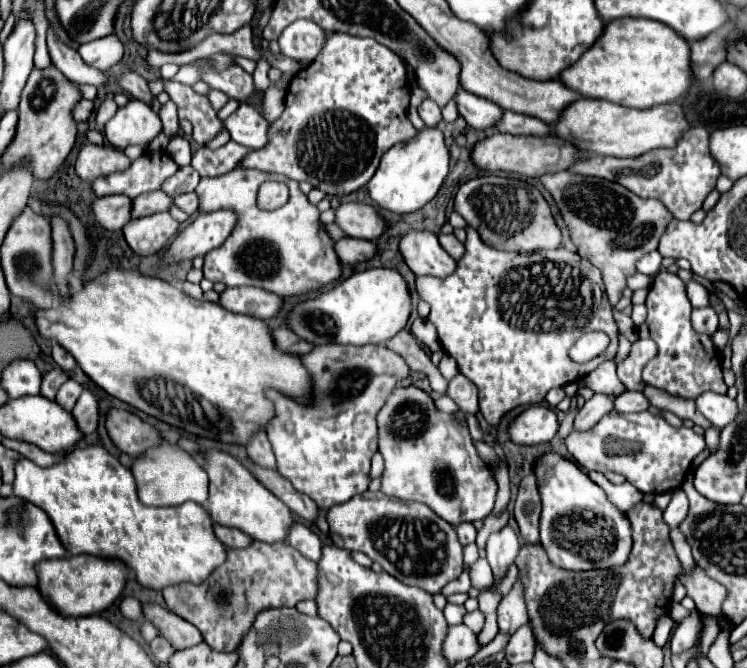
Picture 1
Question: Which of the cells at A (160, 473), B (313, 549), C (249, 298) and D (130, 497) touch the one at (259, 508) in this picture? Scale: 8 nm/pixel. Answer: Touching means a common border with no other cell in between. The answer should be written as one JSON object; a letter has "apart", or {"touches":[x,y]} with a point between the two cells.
{"A":{"touches":[208,482]},"B":{"touches":[289,531]},"C":"apart","D":{"touches":[209,514]}}

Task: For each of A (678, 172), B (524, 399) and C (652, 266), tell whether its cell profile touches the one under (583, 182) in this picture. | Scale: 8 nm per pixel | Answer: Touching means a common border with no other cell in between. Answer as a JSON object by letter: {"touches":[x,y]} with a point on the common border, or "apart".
{"A":{"touches":[627,189]},"B":{"touches":[600,276]},"C":{"touches":[641,257]}}

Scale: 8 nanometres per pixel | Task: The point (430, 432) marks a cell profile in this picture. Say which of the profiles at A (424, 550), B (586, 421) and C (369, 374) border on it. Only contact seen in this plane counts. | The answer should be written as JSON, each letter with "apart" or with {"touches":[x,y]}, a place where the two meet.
{"A":{"touches":[425,505]},"B":"apart","C":{"touches":[377,414]}}

